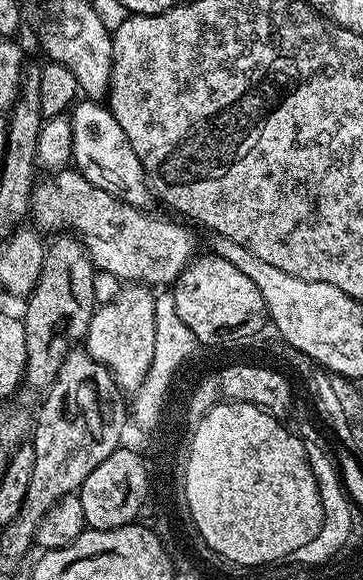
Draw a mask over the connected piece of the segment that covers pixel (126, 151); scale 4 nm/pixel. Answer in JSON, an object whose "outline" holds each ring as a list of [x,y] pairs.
{"outline":[[[79,100],[71,110],[70,123],[73,131],[72,161],[84,178],[94,187],[112,193],[122,203],[147,208],[152,200],[150,184],[135,149],[109,106],[97,100]]]}

